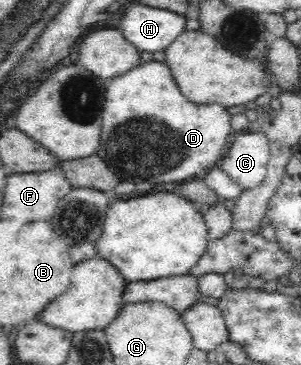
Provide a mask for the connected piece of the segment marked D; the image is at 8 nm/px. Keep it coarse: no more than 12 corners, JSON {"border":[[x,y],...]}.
{"border":[[163,61],[105,81],[99,158],[121,181],[215,168],[224,106]]}

